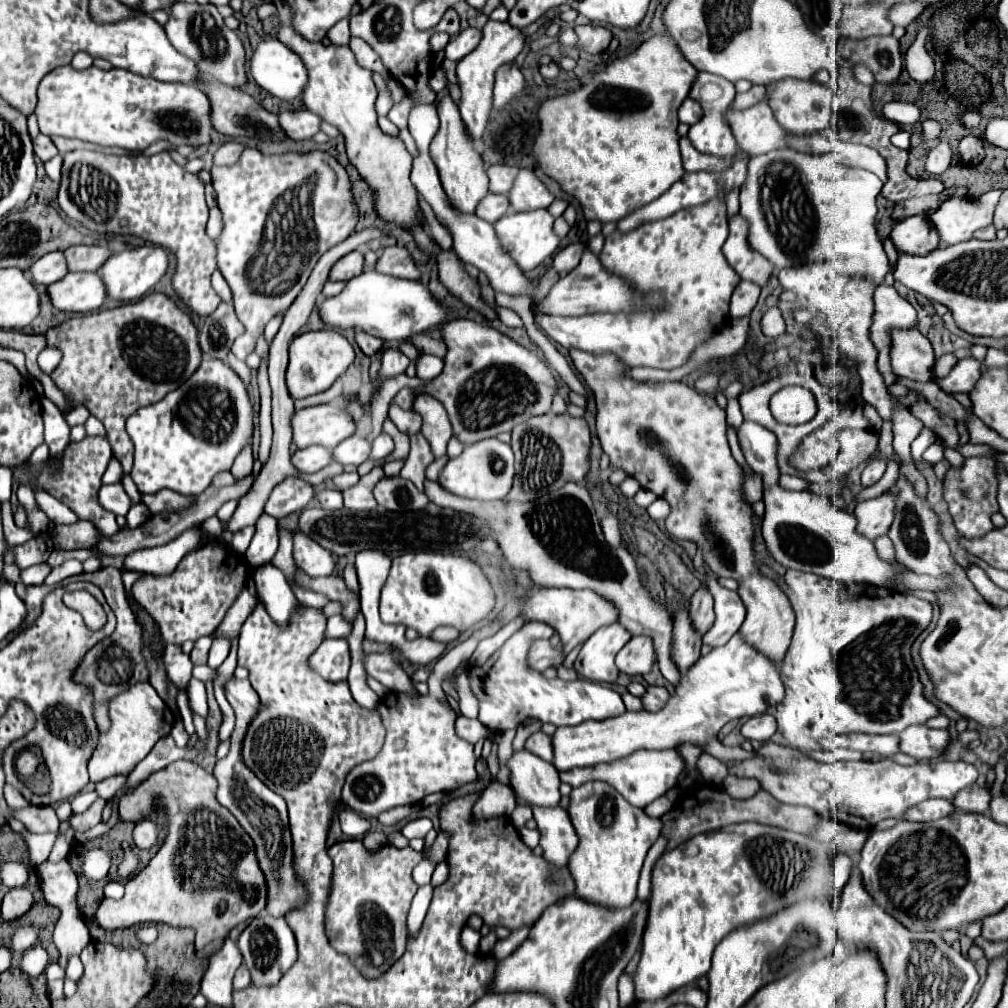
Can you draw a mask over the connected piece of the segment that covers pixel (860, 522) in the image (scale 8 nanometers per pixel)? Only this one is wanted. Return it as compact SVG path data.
M883 492L881 496L877 496L869 502L857 504L857 508L855 508L857 530L871 540L887 534L893 524L893 518L895 518L895 500L897 500L895 494Z

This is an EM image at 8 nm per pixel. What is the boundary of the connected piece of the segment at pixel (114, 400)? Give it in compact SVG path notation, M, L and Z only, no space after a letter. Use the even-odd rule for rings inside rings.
M151 292L137 302L123 304L113 310L101 310L89 316L65 320L59 326L53 326L45 332L47 346L55 346L61 350L63 358L59 366L51 372L51 380L59 386L59 390L67 398L67 410L77 406L85 406L93 416L97 416L111 440L113 456L123 466L123 476L131 472L133 466L133 442L125 430L127 418L141 406L149 406L165 398L165 394L173 392L179 384L193 376L193 372L201 364L201 350L197 344L197 328L191 320L191 314L185 306L179 306L169 296Z

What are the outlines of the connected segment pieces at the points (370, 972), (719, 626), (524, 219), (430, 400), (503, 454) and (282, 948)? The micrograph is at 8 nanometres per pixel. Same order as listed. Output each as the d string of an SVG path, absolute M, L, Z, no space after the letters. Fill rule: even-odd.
M345 840L337 842L329 848L329 856L333 860L333 884L331 884L331 896L325 910L325 926L327 926L327 938L335 950L341 950L341 954L347 954L355 966L359 966L359 972L365 978L377 978L387 968L397 962L397 958L403 956L405 944L407 944L407 912L411 906L411 900L417 892L417 884L411 878L413 866L421 860L421 852L415 852L413 848L395 848L395 846L383 846L381 850L367 850L361 840Z
M713 576L707 578L707 586L713 590L713 596L715 596L715 622L703 636L703 642L709 646L721 646L743 624L745 604L737 592L721 588Z
M531 210L531 212L509 212L499 222L495 222L495 232L499 236L501 246L519 262L523 272L529 272L551 258L559 246L559 236L553 230L555 218L547 210Z
M419 394L415 398L415 408L413 410L423 416L421 432L429 440L435 458L443 456L445 448L447 448L447 442L453 436L453 428L451 428L451 422L449 422L449 416L447 416L443 404L429 394Z
M487 438L475 444L467 444L461 456L449 460L439 474L439 484L455 496L491 502L491 500L503 500L509 494L513 486L513 476L515 476L515 466L513 466L511 446L499 442L497 438Z
M269 914L255 916L239 936L239 950L245 956L245 964L253 976L253 984L275 984L297 960L297 944L293 930L285 918L273 918Z

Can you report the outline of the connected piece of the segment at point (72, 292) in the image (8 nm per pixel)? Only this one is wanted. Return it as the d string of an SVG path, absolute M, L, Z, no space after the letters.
M69 272L49 286L55 308L65 312L95 312L107 302L107 288L97 272Z

